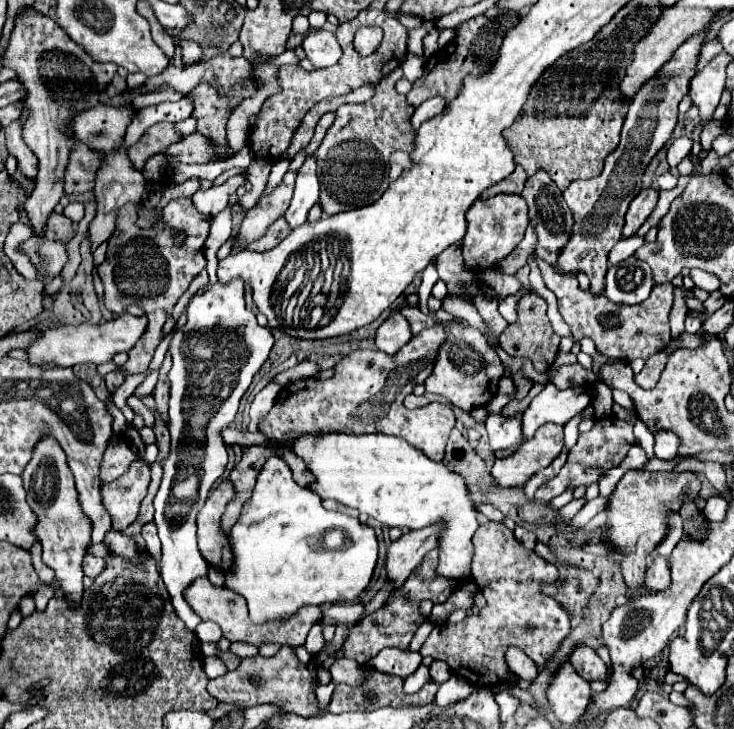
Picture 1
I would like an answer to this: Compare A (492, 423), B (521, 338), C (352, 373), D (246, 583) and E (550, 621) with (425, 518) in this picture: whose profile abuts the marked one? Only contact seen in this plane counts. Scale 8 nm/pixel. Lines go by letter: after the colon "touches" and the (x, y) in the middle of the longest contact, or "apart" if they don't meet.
A: apart
B: apart
C: touches (354, 434)
D: touches (315, 492)
E: touches (473, 550)

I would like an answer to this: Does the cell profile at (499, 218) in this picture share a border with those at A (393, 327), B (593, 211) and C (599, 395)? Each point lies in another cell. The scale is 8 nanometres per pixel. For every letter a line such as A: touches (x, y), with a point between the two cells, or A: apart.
A: apart
B: apart
C: apart

